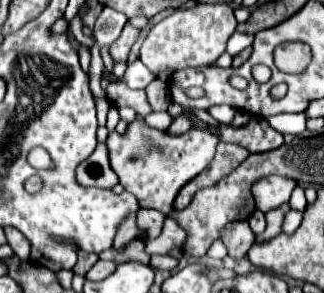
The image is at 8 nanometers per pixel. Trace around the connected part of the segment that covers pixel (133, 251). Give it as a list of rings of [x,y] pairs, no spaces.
[[[133,239],[125,246],[123,252],[119,252],[119,250],[115,250],[115,248],[109,248],[109,250],[101,252],[99,258],[101,258],[101,260],[113,260],[113,262],[117,262],[117,264],[129,262],[129,260],[137,260],[137,262],[149,264],[149,254],[141,248],[142,245],[144,245],[142,239]]]

